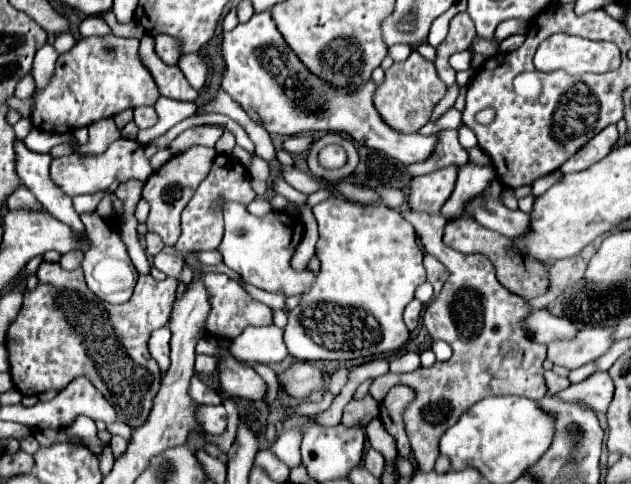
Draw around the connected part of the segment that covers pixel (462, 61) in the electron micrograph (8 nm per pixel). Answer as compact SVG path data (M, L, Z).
M464 50L464 52L456 52L450 56L450 66L454 70L470 70L472 68L472 52Z

